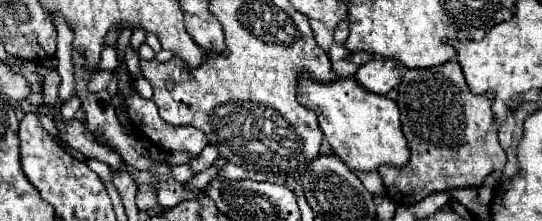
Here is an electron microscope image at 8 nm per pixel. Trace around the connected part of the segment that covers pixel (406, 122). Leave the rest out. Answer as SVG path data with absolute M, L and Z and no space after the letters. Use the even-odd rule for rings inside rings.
M457 61L443 63L439 67L429 69L405 69L399 83L399 97L397 105L401 111L401 125L403 133L409 141L411 159L405 169L381 167L379 175L383 177L387 195L395 205L413 205L423 201L427 195L451 189L465 189L465 187L481 187L485 177L493 171L503 171L505 167L505 149L499 145L497 139L497 125L493 121L491 105L495 95L483 93L473 95L465 83L463 71Z

